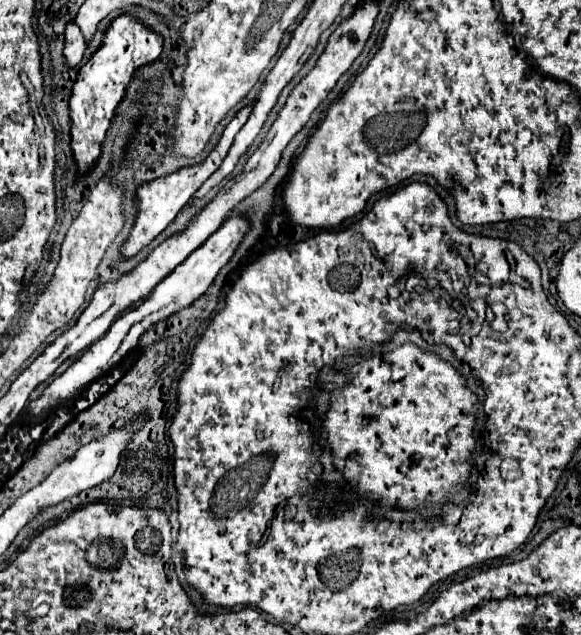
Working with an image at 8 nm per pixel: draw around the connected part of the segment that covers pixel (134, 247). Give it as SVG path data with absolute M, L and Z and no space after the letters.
M252 104L246 106L246 108L242 108L242 110L234 116L234 120L226 126L226 130L224 130L224 134L222 134L218 146L208 154L208 158L206 158L202 164L192 166L192 168L180 168L180 170L176 170L174 174L168 174L168 176L164 176L164 178L146 182L146 184L142 184L142 186L136 190L136 210L138 210L138 212L136 212L134 228L130 230L128 240L126 240L126 242L122 244L122 248L120 248L120 252L122 252L124 258L136 256L144 246L148 246L148 244L176 218L176 214L186 206L186 202L192 198L192 194L216 172L216 168L220 168L222 160L224 160L226 154L228 154L228 148L230 148L234 136L236 136L238 130L246 124L246 120L248 120L248 116L250 116L250 108L252 108Z

